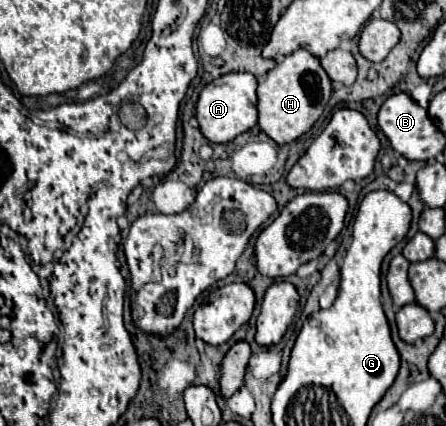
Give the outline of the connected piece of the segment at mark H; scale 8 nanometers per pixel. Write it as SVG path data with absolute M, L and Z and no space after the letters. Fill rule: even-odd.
M298 49L284 59L266 75L258 85L258 123L264 133L268 133L278 145L286 145L300 135L304 135L316 119L322 115L328 99L332 95L332 81L322 69L320 59L306 49Z

